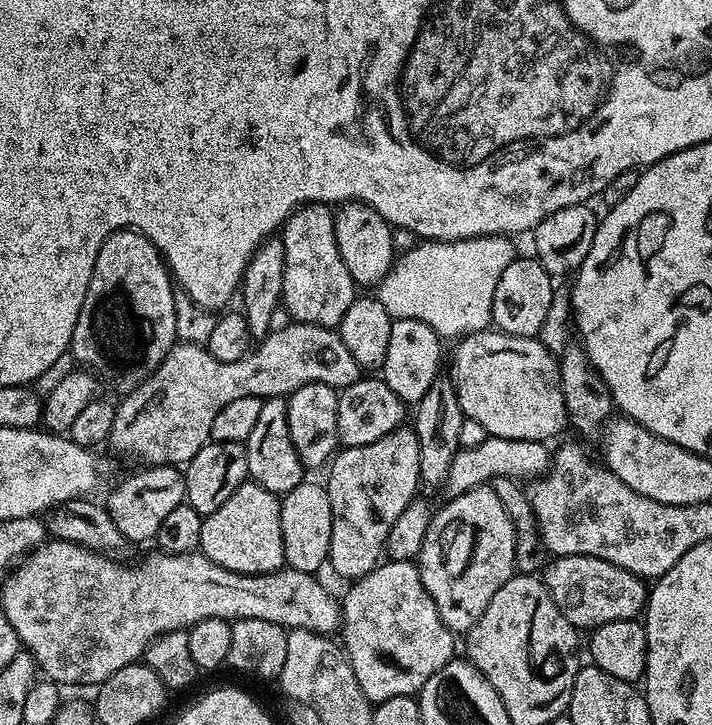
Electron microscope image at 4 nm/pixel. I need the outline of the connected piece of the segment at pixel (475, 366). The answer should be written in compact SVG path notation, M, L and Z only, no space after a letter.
M485 330L482 332L471 332L469 336L463 337L459 341L460 344L456 348L456 353L452 356L452 372L450 371L450 379L452 385L454 386L454 390L458 396L458 402L462 406L462 410L464 411L465 417L469 420L473 420L474 422L482 422L482 426L486 426L486 430L488 431L489 436L497 436L498 438L510 438L511 440L538 440L541 442L551 441L551 436L556 436L559 434L563 428L566 428L568 424L568 411L566 410L566 406L564 405L564 395L562 394L562 386L560 385L560 365L558 363L557 357L554 355L554 352L551 352L550 349L547 348L546 345L543 344L543 339L533 338L531 336L511 336L510 334L506 334L505 332L501 332L499 330Z

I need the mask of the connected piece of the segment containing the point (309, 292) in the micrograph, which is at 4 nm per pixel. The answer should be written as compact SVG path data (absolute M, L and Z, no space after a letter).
M303 204L297 208L282 229L284 242L284 273L282 274L282 308L288 311L297 324L313 324L322 328L336 328L342 322L346 310L358 295L358 285L350 278L342 254L338 254L338 242L334 238L334 212L326 204Z

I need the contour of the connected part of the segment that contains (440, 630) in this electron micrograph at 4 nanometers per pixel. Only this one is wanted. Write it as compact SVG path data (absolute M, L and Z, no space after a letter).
M388 558L349 588L352 589L342 596L342 633L345 636L342 647L354 670L354 678L358 678L362 694L373 705L395 696L416 696L430 674L438 674L442 666L452 661L455 653L452 651L456 648L452 641L455 640L454 634L442 622L434 598L430 598L426 586L422 586L419 567L410 560Z

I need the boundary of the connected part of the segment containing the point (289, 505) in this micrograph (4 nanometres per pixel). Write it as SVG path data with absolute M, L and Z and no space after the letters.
M311 478L305 479L298 486L294 486L294 490L283 493L280 513L285 565L294 570L319 573L319 568L328 564L332 529L332 511L327 487L323 483L315 484Z

